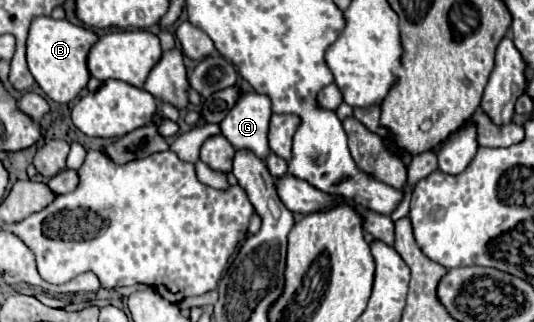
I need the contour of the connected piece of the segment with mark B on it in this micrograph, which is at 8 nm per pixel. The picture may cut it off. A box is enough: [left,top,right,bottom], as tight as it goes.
[26,16,98,104]

